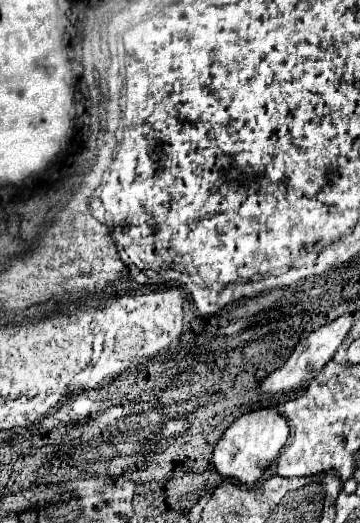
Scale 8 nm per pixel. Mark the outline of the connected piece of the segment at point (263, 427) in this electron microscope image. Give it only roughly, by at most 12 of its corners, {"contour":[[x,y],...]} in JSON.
{"contour":[[275,409],[237,417],[213,449],[221,475],[255,485],[287,443]]}

